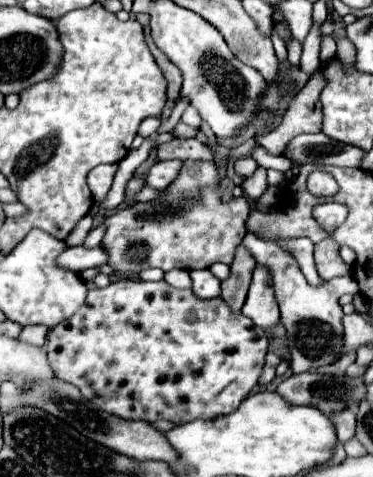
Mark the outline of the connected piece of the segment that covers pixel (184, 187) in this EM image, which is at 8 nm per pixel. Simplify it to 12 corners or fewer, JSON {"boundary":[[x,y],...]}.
{"boundary":[[184,161],[164,197],[102,221],[116,273],[232,263],[246,201]]}

